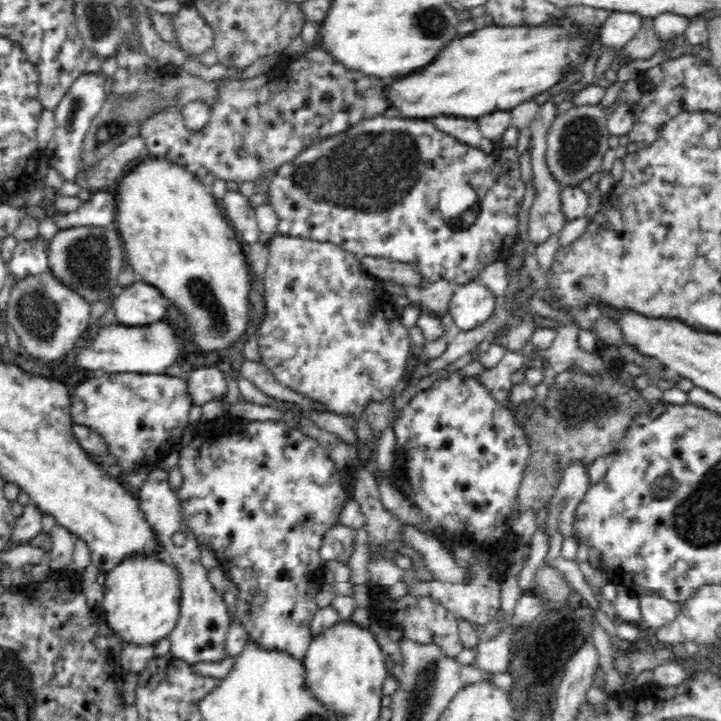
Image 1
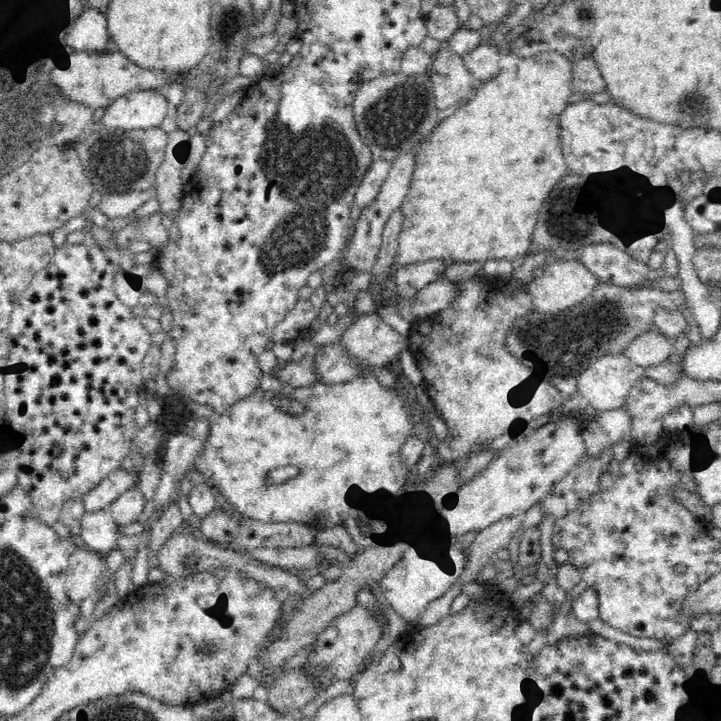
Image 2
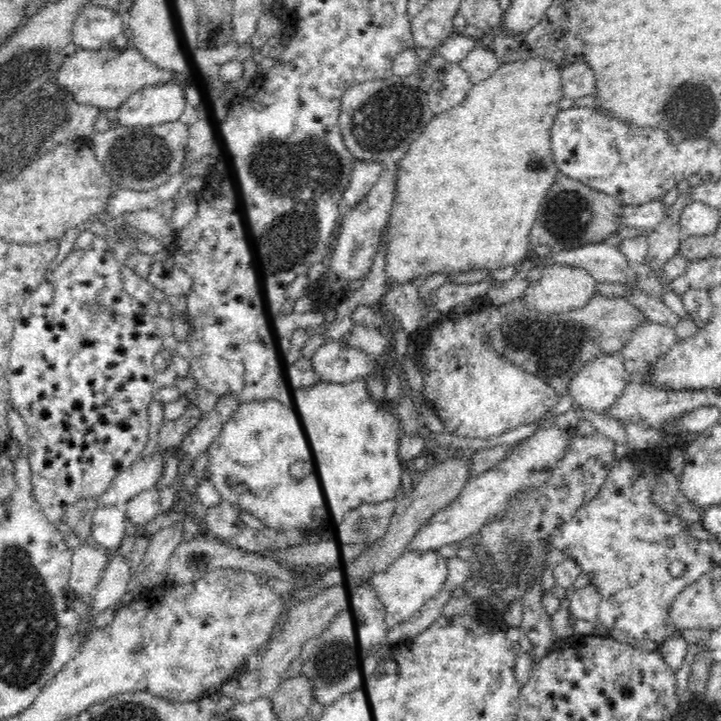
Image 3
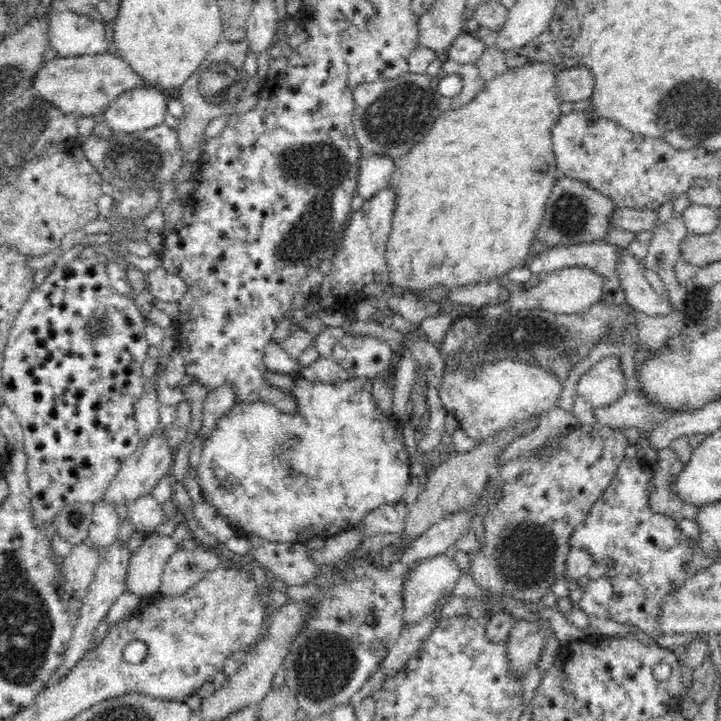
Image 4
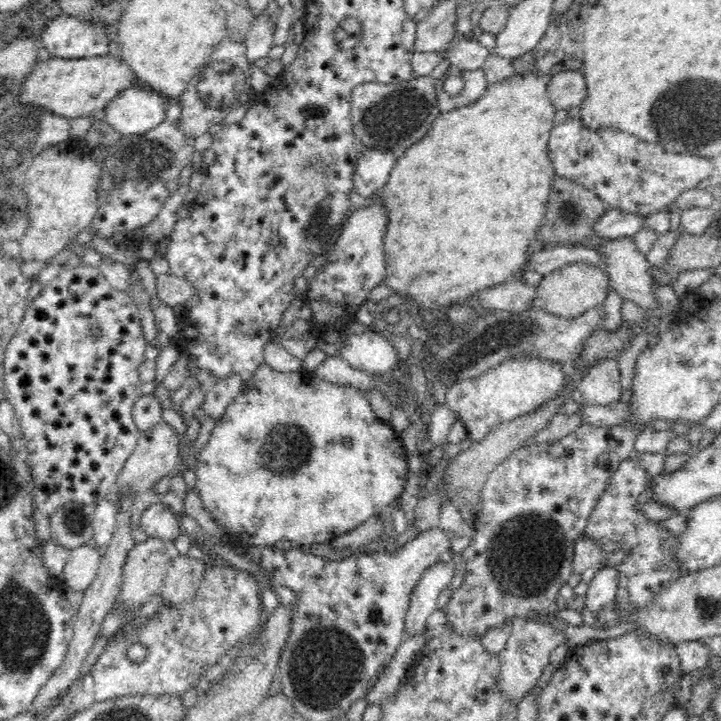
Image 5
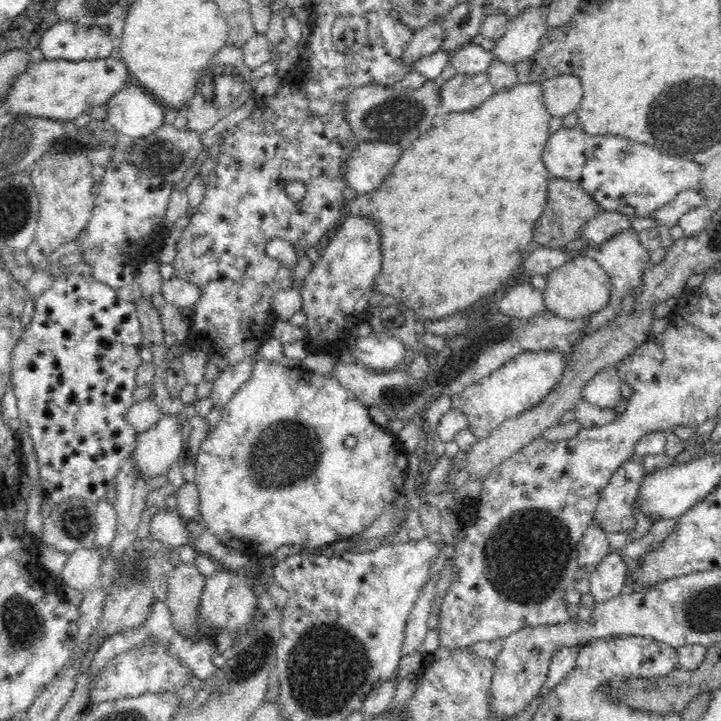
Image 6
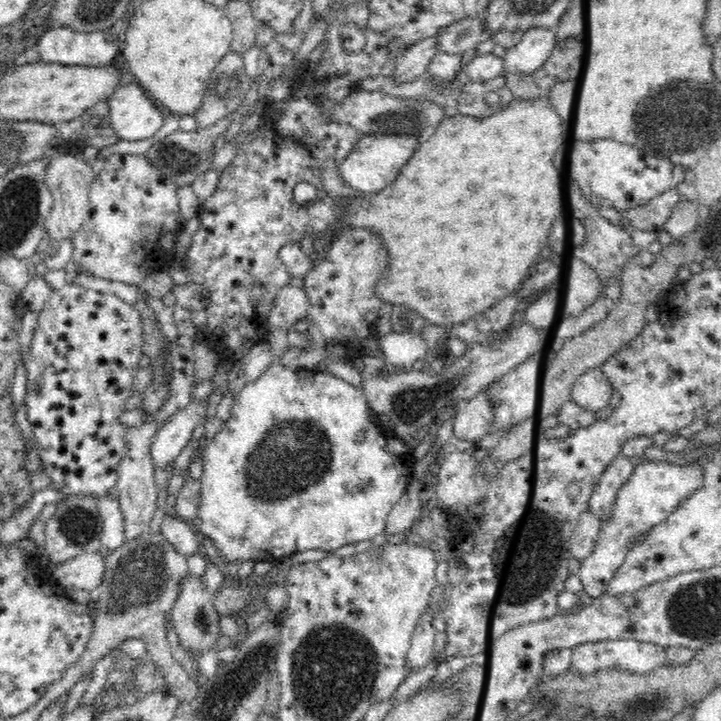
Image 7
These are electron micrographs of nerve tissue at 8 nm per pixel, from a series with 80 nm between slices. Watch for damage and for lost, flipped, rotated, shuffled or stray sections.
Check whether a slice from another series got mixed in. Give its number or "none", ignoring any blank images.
1

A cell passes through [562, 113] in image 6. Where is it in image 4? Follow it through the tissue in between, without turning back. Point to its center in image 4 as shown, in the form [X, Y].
[576, 84]

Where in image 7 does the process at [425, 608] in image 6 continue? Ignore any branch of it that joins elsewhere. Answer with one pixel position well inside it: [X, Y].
[422, 645]

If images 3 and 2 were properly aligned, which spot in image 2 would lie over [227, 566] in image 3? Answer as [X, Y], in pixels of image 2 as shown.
[219, 568]

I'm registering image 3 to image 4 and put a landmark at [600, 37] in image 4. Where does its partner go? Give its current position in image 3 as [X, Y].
[596, 38]

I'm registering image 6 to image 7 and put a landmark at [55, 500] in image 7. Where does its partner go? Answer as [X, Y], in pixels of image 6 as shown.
[51, 499]

